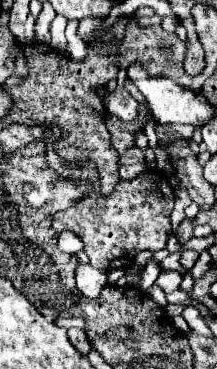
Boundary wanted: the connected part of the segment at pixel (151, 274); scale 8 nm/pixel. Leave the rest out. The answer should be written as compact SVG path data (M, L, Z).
M150 261L142 272L140 288L144 291L150 288L159 276L159 272L161 272L159 262Z

